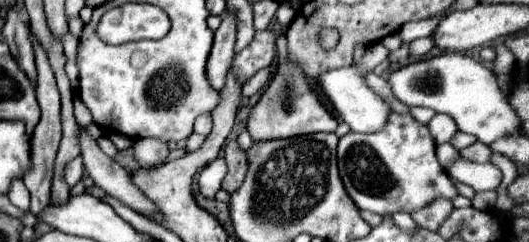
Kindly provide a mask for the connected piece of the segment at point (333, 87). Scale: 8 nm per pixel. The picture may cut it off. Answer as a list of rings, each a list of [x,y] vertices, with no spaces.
[[[373,43],[373,45],[369,45],[365,49],[365,53],[363,53],[359,63],[353,63],[349,67],[327,71],[327,73],[319,75],[319,85],[321,85],[323,93],[329,97],[329,101],[335,107],[335,111],[343,117],[343,121],[355,133],[375,133],[375,131],[381,131],[385,127],[389,115],[393,113],[391,105],[381,95],[377,95],[365,81],[365,75],[371,73],[381,61],[385,61],[389,57],[389,53],[391,51],[383,43]]]

